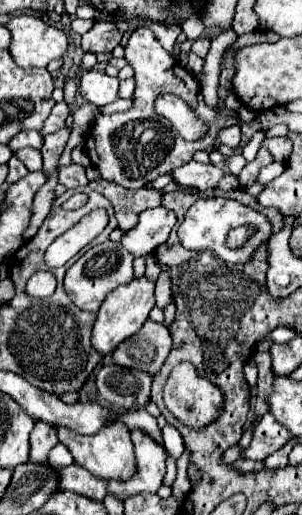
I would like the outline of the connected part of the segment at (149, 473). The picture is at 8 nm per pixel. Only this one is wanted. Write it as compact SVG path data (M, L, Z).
M133 431L131 439L135 445L135 455L137 455L137 473L127 483L109 481L109 487L107 487L109 493L117 495L119 499L127 499L133 493L141 493L141 491L157 493L165 477L167 453L163 451L163 447L157 445L149 435L141 431Z

